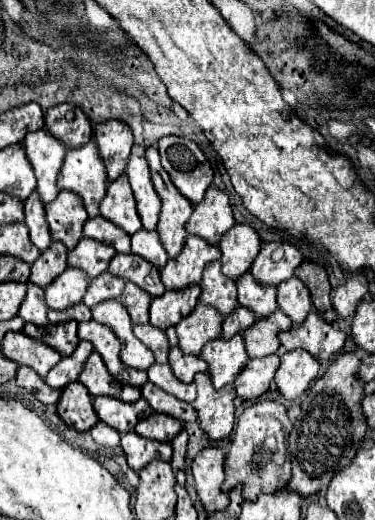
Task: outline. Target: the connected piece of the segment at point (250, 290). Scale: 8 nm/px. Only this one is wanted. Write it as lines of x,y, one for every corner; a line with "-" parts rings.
245,273
237,281
239,291
239,305
253,311
257,317
267,317
273,311
277,311
277,289
271,285
259,285
251,273

